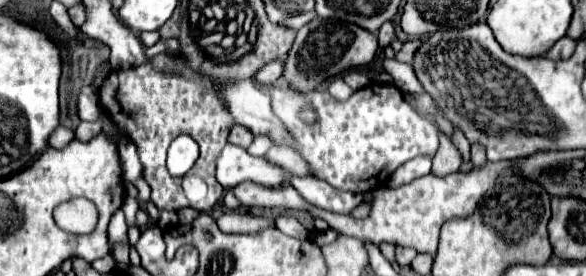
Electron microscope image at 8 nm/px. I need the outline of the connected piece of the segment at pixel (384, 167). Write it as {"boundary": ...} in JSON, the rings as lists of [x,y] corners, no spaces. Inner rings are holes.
{"boundary":[[[371,83],[371,85],[355,91],[355,95],[345,103],[333,99],[325,89],[319,89],[319,91],[305,95],[305,93],[295,93],[287,85],[279,85],[279,87],[271,87],[269,93],[273,99],[275,115],[283,119],[285,127],[293,133],[293,137],[297,141],[297,153],[301,153],[303,159],[311,165],[315,177],[327,181],[335,189],[349,191],[349,193],[375,191],[387,183],[389,175],[399,165],[403,165],[409,159],[415,159],[419,155],[435,157],[435,153],[437,153],[439,143],[429,143],[429,121],[425,117],[417,115],[407,105],[407,101],[403,99],[403,93],[395,85]],[[303,105],[311,105],[315,109],[315,113],[317,113],[315,123],[307,125],[299,119],[299,111]]]}

